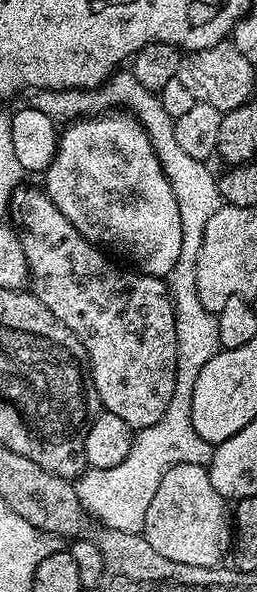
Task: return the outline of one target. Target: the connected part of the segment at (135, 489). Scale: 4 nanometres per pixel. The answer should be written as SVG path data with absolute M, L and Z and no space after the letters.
M133 70L115 71L101 87L76 91L34 91L30 97L29 106L40 109L40 113L48 113L48 117L59 125L69 125L79 117L106 113L111 109L125 109L148 135L148 141L168 177L168 185L172 185L176 209L180 209L180 257L176 257L176 265L172 265L172 273L168 276L176 321L176 384L172 400L156 425L141 427L133 434L132 448L124 461L112 469L87 468L75 482L75 491L82 507L91 518L100 519L98 521L103 526L120 532L142 534L148 507L156 495L163 473L176 464L207 468L214 456L215 446L204 441L192 425L191 409L196 377L221 348L217 314L204 309L196 294L196 257L200 257L200 241L204 241L204 225L208 225L208 217L224 205L222 194L215 172L210 172L203 160L184 153L183 147L176 141L175 119L168 117L161 98L155 92L144 89L144 85L136 81Z

